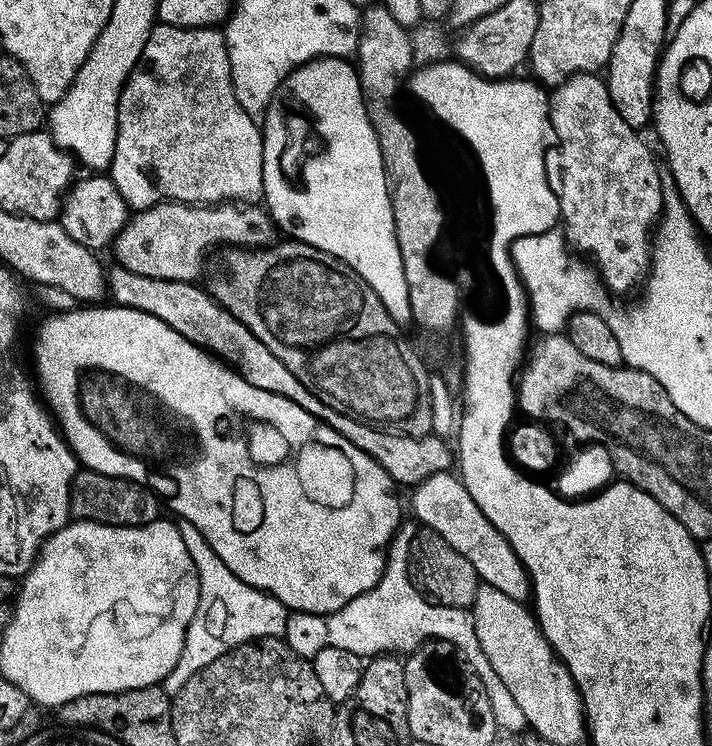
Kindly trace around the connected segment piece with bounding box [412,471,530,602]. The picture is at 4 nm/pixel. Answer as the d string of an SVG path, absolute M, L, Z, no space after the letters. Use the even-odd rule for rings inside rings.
M451 471L439 472L421 484L415 485L413 492L416 493L412 496L412 508L416 511L417 518L424 523L423 527L427 531L442 534L442 538L446 538L446 542L450 542L450 546L454 546L454 550L458 550L458 554L462 554L462 558L466 558L466 562L474 566L483 583L495 586L496 589L502 590L502 594L510 594L510 598L515 600L524 602L527 601L527 596L529 599L528 571L522 566L518 554L512 549L508 539L490 522L490 518L486 518L486 514L482 514L482 510L478 510L478 502L470 498L470 490L466 490L463 480L457 478Z

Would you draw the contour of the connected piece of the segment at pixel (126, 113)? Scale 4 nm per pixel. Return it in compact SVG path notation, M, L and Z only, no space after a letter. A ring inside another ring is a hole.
M157 23L152 29L150 38L140 55L140 63L135 72L128 78L118 106L118 122L116 123L116 145L110 175L118 194L128 203L129 209L149 208L161 202L179 202L182 204L198 204L209 206L225 202L241 202L240 200L259 201L264 195L264 177L266 175L265 137L260 136L257 121L238 102L236 91L232 85L232 71L228 57L228 41L224 39L219 27L211 28L179 28L169 24Z

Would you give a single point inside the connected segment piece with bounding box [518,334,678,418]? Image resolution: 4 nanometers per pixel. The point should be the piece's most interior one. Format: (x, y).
(555, 363)

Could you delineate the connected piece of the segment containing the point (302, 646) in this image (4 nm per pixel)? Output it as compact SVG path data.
M408 522L401 523L388 545L384 561L384 573L373 588L358 594L346 606L327 616L315 616L309 612L292 612L286 622L283 639L288 641L293 650L300 656L311 658L323 648L350 650L362 658L375 658L381 654L411 654L417 648L427 645L428 640L449 640L462 655L468 659L474 675L480 679L479 687L488 695L492 713L496 719L497 729L528 728L526 714L514 702L510 690L498 674L494 674L494 666L482 654L482 646L478 642L478 634L472 625L472 617L465 609L448 608L444 604L433 602L419 587L412 585L410 568L410 553L414 548L414 532Z

